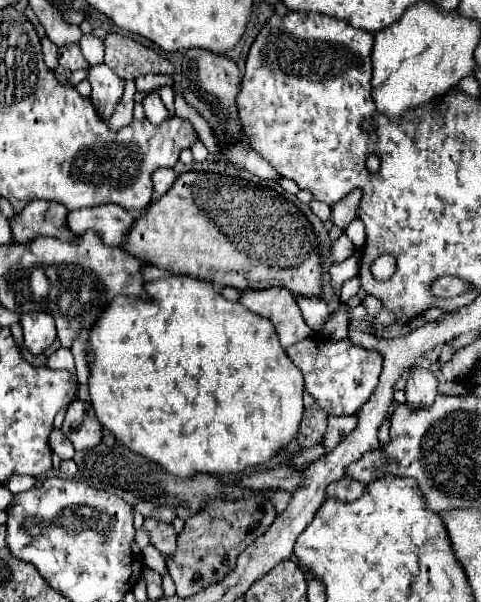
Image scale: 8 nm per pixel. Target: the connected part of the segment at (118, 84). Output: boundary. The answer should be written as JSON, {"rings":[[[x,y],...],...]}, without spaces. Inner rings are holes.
{"rings":[[[105,64],[93,66],[87,80],[93,86],[93,92],[91,92],[93,106],[97,108],[97,112],[101,114],[101,118],[107,120],[113,114],[117,102],[121,100],[123,80],[115,72],[111,72]]]}

